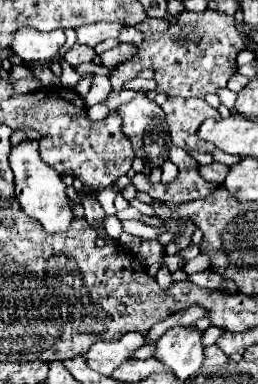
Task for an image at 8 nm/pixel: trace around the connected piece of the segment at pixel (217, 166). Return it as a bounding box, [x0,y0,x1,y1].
[197,163,229,183]

